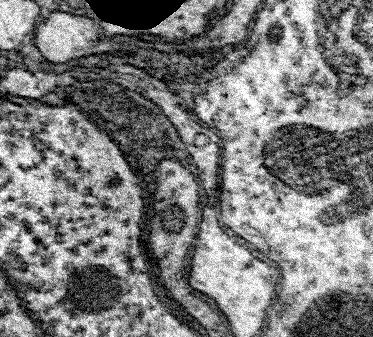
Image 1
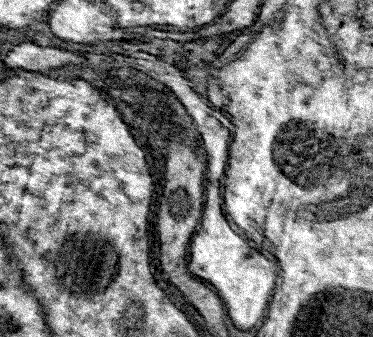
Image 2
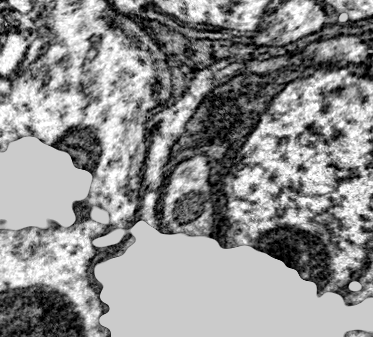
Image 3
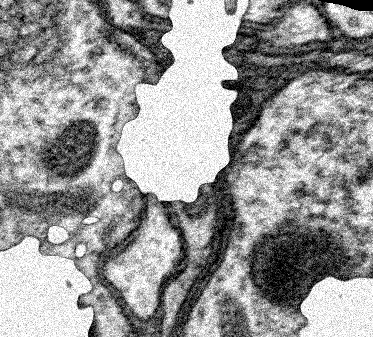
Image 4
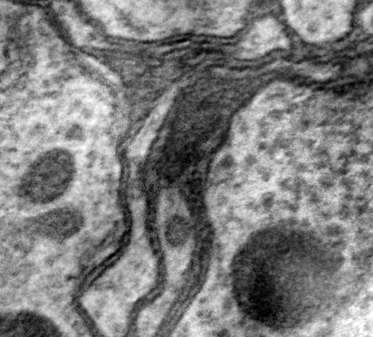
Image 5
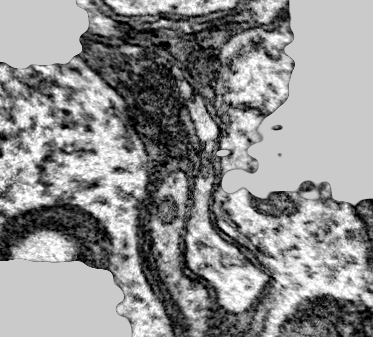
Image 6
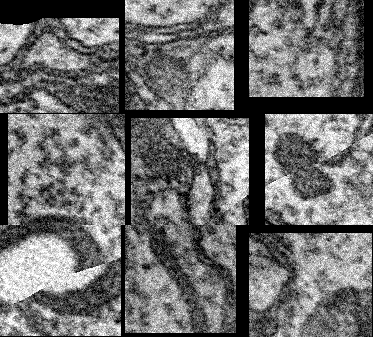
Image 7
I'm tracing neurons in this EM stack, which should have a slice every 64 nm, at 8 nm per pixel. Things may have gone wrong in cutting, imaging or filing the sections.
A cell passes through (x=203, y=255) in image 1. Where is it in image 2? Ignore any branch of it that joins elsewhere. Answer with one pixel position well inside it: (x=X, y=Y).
(x=244, y=277)

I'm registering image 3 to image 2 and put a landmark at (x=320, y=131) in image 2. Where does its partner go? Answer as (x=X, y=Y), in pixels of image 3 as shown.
(x=50, y=137)

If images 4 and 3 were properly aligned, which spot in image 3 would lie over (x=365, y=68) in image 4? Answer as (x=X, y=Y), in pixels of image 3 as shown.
(x=357, y=60)

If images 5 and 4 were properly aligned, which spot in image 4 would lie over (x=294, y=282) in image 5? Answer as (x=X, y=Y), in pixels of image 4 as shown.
(x=315, y=272)

